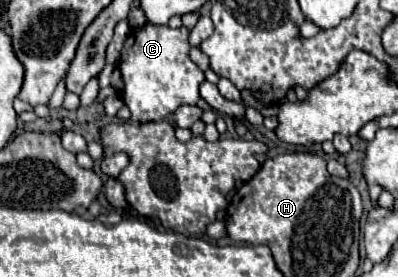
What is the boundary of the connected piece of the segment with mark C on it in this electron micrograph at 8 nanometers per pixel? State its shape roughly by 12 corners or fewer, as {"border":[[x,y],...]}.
{"border":[[146,24],[118,66],[134,122],[200,100],[184,26]]}

